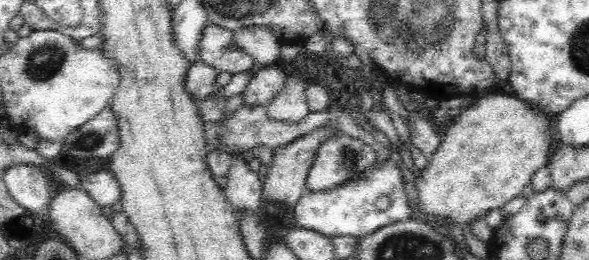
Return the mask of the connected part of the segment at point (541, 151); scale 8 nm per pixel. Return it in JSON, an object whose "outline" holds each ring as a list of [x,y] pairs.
{"outline":[[[505,93],[485,95],[481,99],[473,97],[473,103],[449,123],[445,137],[441,139],[441,147],[433,155],[429,169],[417,173],[419,181],[415,185],[419,189],[419,197],[423,201],[425,211],[431,215],[431,223],[435,227],[441,227],[441,223],[433,221],[433,217],[441,215],[447,221],[455,219],[463,225],[465,221],[471,223],[479,217],[485,217],[491,209],[503,207],[511,199],[519,197],[527,185],[531,185],[531,179],[539,169],[549,167],[557,145],[559,141],[553,133],[551,113],[545,113],[527,101]]]}

